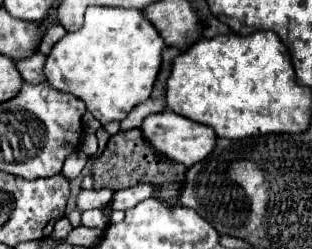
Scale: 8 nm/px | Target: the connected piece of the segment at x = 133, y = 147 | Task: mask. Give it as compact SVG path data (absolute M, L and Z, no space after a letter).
M127 130L127 132L119 132L119 134L111 136L103 154L93 160L91 176L93 176L95 190L101 190L101 188L121 190L121 188L129 188L129 186L137 186L137 184L155 184L157 188L161 188L169 174L177 176L177 180L181 184L183 172L185 172L185 166L155 152L153 146L149 142L145 142L141 130Z

